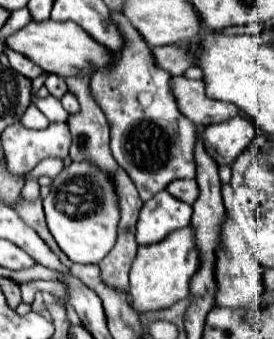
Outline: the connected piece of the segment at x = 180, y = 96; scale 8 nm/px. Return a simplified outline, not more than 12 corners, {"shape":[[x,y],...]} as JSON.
{"shape":[[173,77],[179,111],[195,125],[223,123],[239,107],[209,99],[205,81]]}

